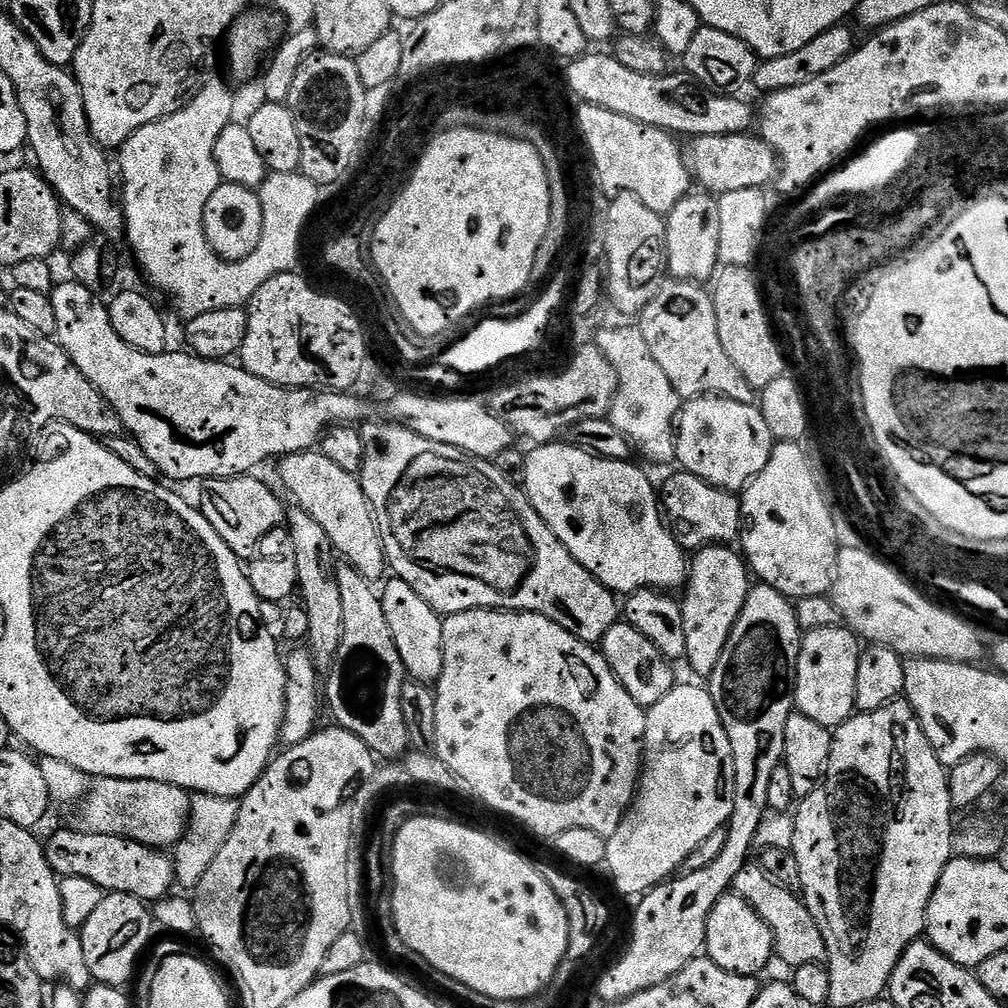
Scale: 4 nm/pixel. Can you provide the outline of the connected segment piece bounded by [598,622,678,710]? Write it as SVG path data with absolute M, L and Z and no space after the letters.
M617 622L610 626L598 645L598 651L604 655L604 660L626 694L630 694L630 698L634 698L634 702L638 702L642 709L647 710L662 702L662 698L666 698L666 694L670 694L670 690L678 683L676 672L672 669L675 668L673 661L667 660L662 650L658 650L658 646L646 638L646 634L638 634L638 630L634 630L634 626L627 622Z

